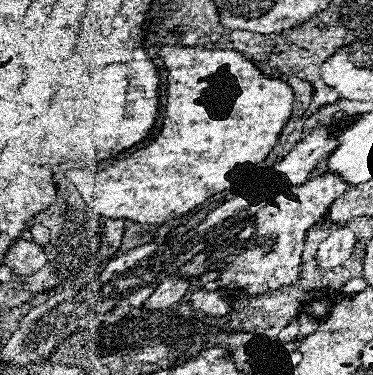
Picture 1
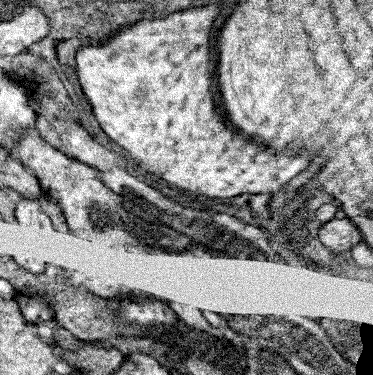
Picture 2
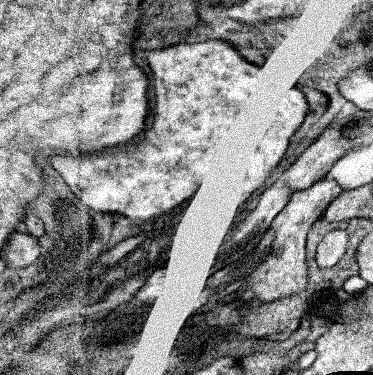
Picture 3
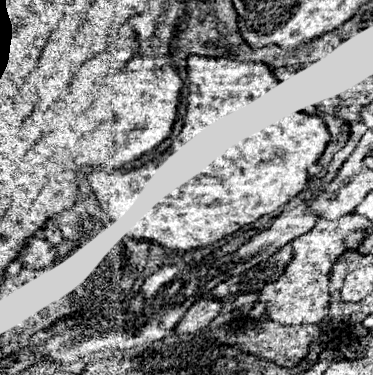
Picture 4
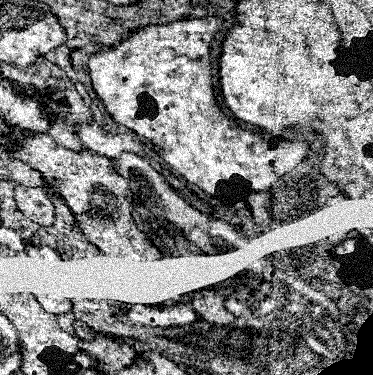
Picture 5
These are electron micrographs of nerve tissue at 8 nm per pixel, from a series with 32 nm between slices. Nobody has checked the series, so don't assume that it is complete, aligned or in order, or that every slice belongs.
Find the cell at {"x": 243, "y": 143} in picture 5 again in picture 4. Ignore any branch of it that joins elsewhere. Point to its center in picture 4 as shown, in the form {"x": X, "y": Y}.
{"x": 257, "y": 149}

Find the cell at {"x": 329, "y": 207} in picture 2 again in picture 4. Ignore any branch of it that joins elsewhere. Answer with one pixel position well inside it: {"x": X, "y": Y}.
{"x": 54, "y": 234}

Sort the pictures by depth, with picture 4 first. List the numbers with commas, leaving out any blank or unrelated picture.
4, 3, 1, 2, 5

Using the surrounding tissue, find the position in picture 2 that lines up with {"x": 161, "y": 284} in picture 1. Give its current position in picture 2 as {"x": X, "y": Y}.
{"x": 205, "y": 252}

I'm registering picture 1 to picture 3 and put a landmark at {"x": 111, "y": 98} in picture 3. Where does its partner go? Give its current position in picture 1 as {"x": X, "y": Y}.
{"x": 124, "y": 98}

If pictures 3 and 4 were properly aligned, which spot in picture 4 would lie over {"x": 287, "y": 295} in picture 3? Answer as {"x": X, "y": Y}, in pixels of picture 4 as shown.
{"x": 298, "y": 321}

